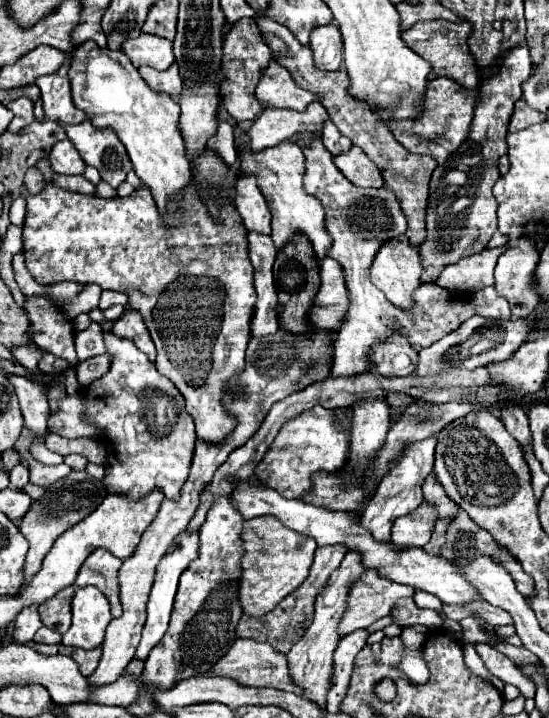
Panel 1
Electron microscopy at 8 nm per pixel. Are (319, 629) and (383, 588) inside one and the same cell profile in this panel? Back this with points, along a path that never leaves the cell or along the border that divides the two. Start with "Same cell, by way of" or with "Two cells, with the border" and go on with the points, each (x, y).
Two cells, with the border (342, 636), (340, 634), (340, 624), (348, 612), (349, 595), (356, 582), (360, 581), (368, 570)

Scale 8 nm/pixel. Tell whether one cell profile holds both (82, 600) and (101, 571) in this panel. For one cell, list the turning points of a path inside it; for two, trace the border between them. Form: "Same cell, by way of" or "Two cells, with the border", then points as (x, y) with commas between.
Two cells, with the border (76, 587), (94, 585), (101, 589), (109, 600), (110, 610), (114, 618)

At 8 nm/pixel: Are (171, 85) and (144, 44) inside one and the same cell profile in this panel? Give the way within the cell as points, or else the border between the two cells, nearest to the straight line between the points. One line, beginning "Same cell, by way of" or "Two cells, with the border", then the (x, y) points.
Two cells, with the border (138, 68), (148, 65), (153, 67), (153, 69), (166, 71), (175, 62)

